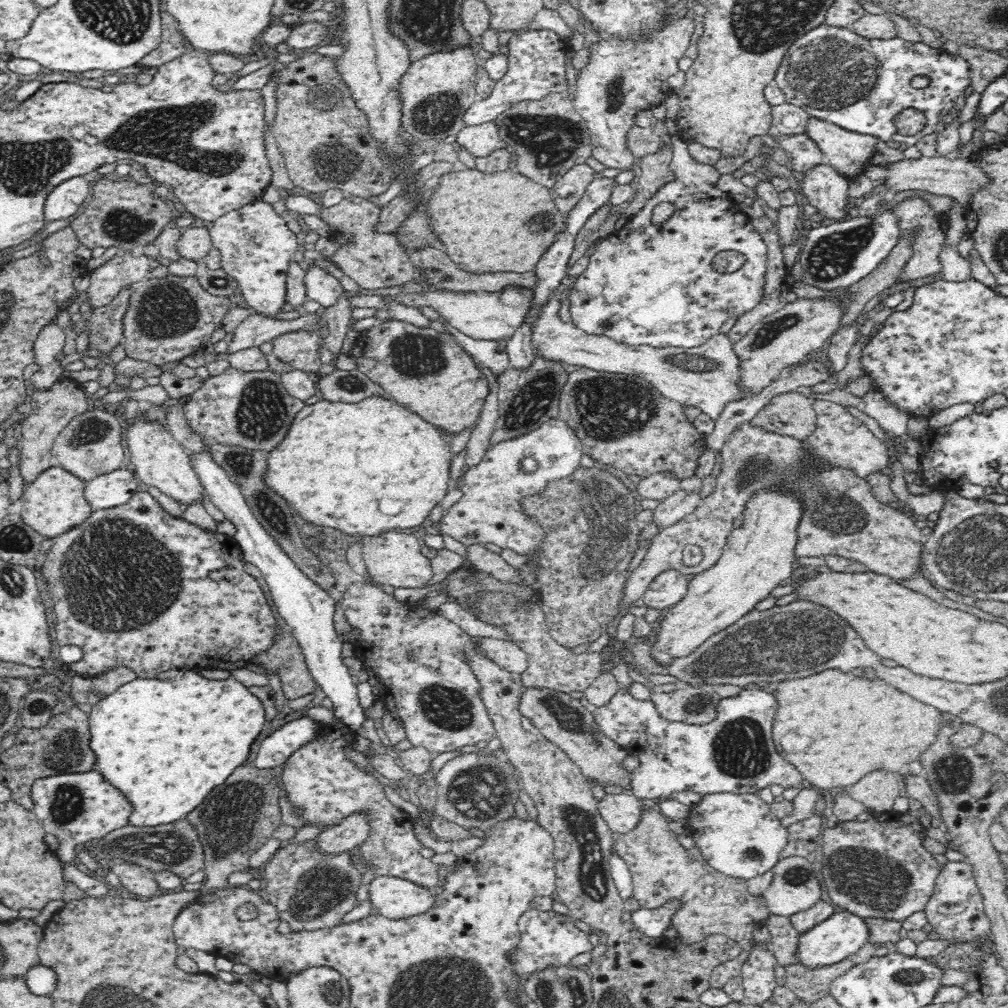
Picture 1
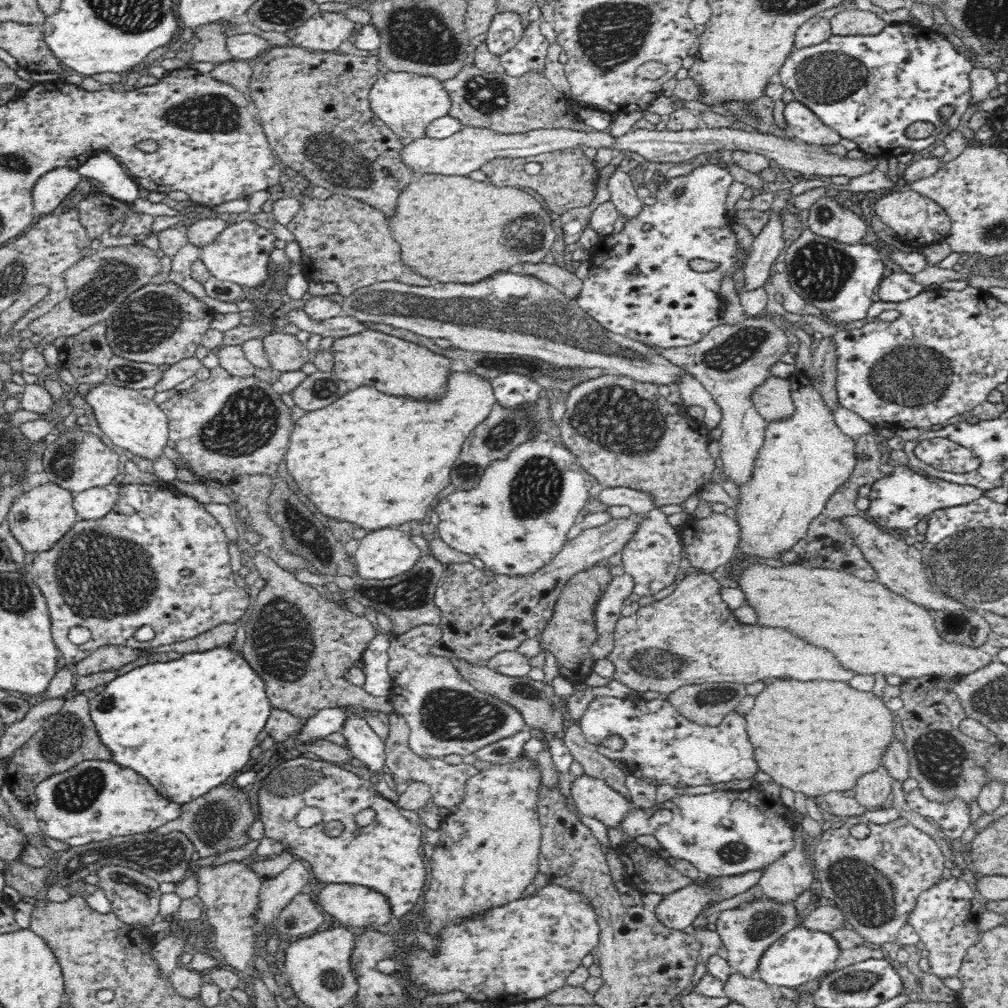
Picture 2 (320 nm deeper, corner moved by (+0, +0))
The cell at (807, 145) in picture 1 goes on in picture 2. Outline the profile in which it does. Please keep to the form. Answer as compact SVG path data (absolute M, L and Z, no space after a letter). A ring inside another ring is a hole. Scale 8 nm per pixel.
M790 187L775 194L769 207L770 220L766 226L754 235L750 258L744 266L744 290L752 290L764 286L773 274L772 264L786 248L785 224L783 218L788 210L788 200L794 198Z

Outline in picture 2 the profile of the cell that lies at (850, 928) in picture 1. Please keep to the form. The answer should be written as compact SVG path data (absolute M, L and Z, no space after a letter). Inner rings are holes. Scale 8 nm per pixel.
M801 924L796 925L776 942L773 942L760 958L758 964L759 978L775 989L782 986L803 985L809 980L821 977L834 968L840 958L840 945L832 933L810 930Z

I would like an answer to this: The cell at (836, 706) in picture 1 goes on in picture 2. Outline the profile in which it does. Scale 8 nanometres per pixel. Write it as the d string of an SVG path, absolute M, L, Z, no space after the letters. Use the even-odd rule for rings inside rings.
M771 680L766 690L756 696L756 704L748 714L748 734L754 744L760 768L778 784L804 792L806 797L821 799L828 792L843 792L856 786L860 776L883 766L884 752L896 739L896 716L887 702L874 692L862 692L846 682L800 682Z

